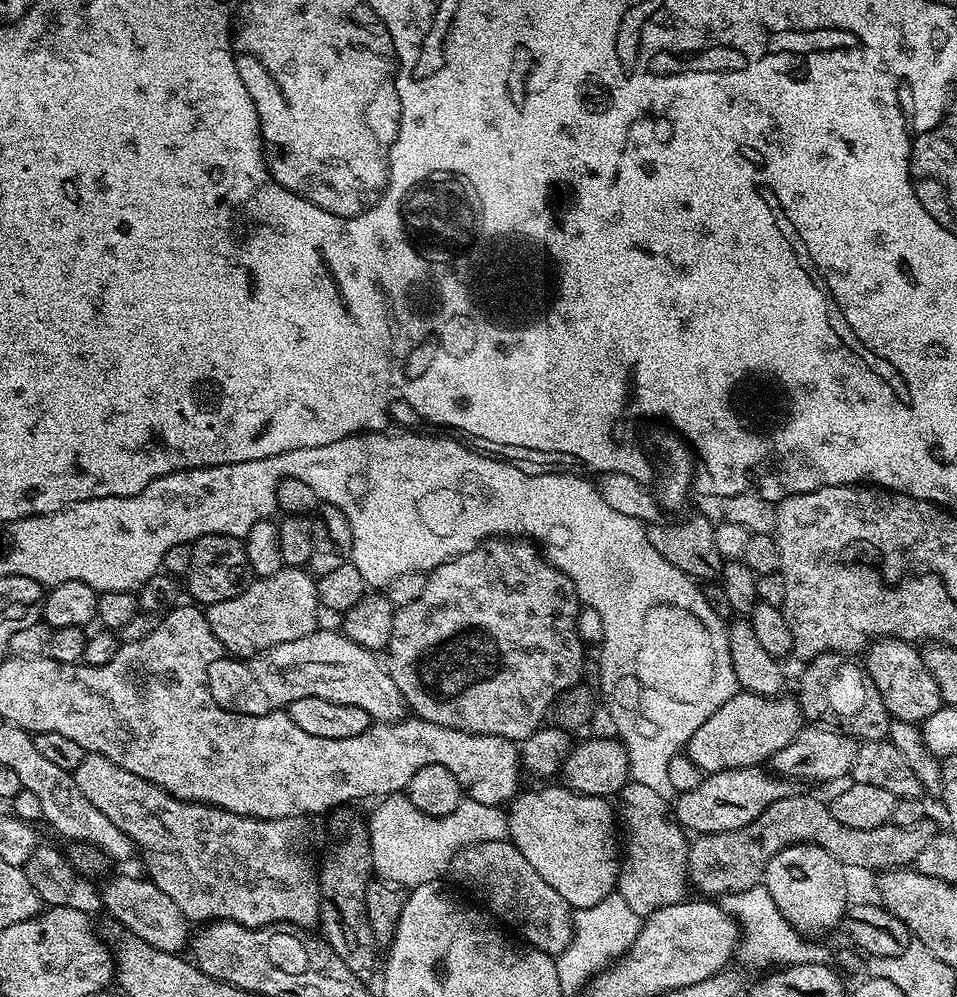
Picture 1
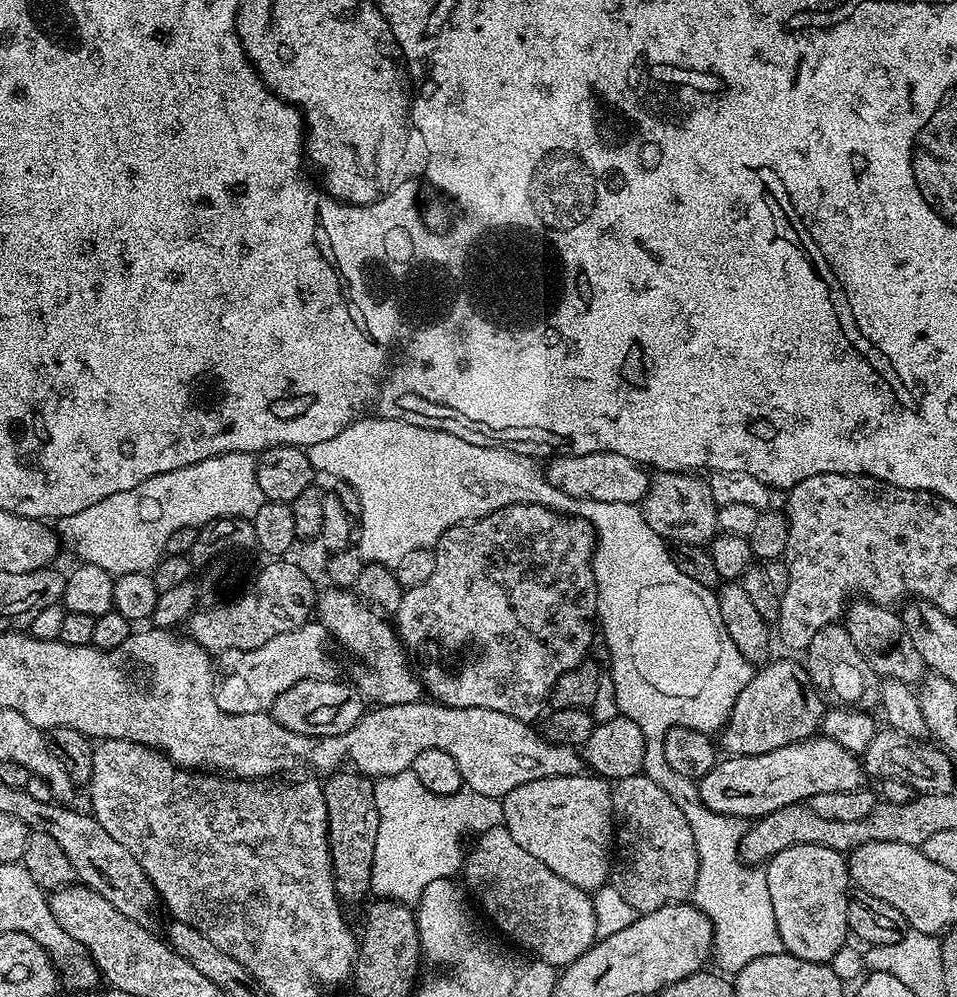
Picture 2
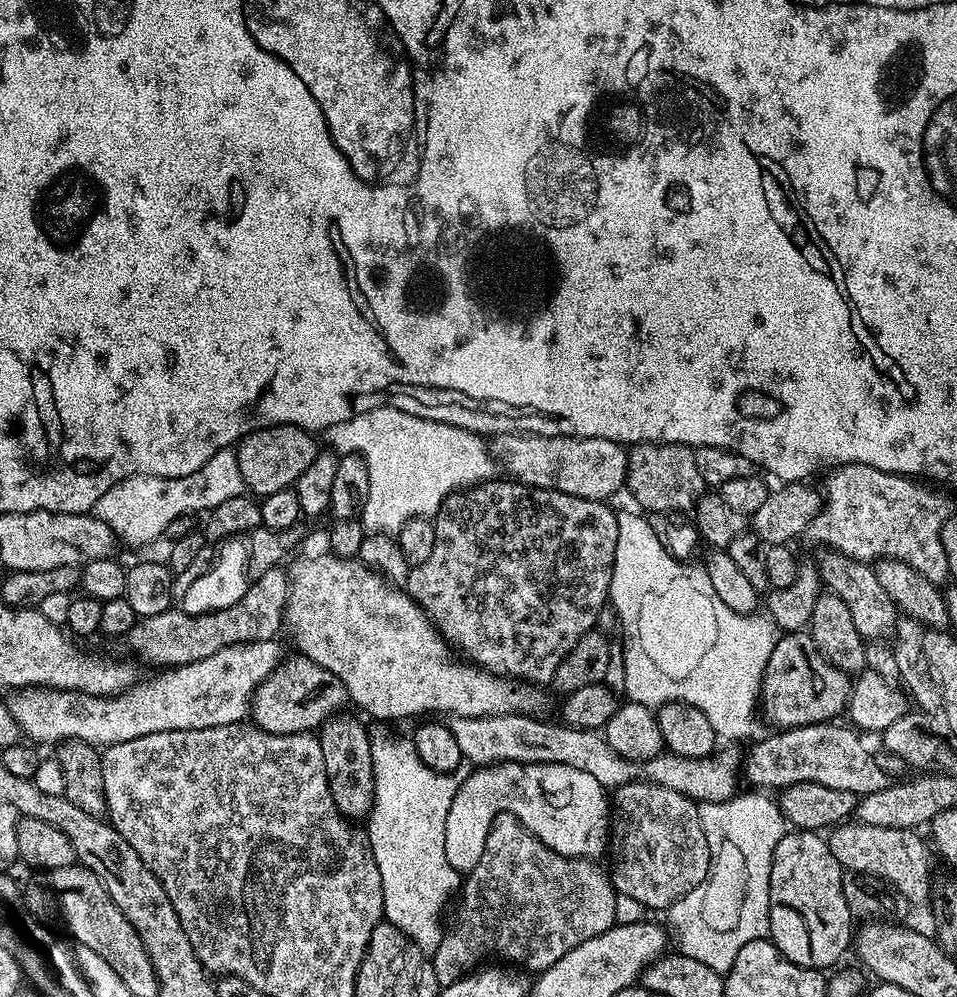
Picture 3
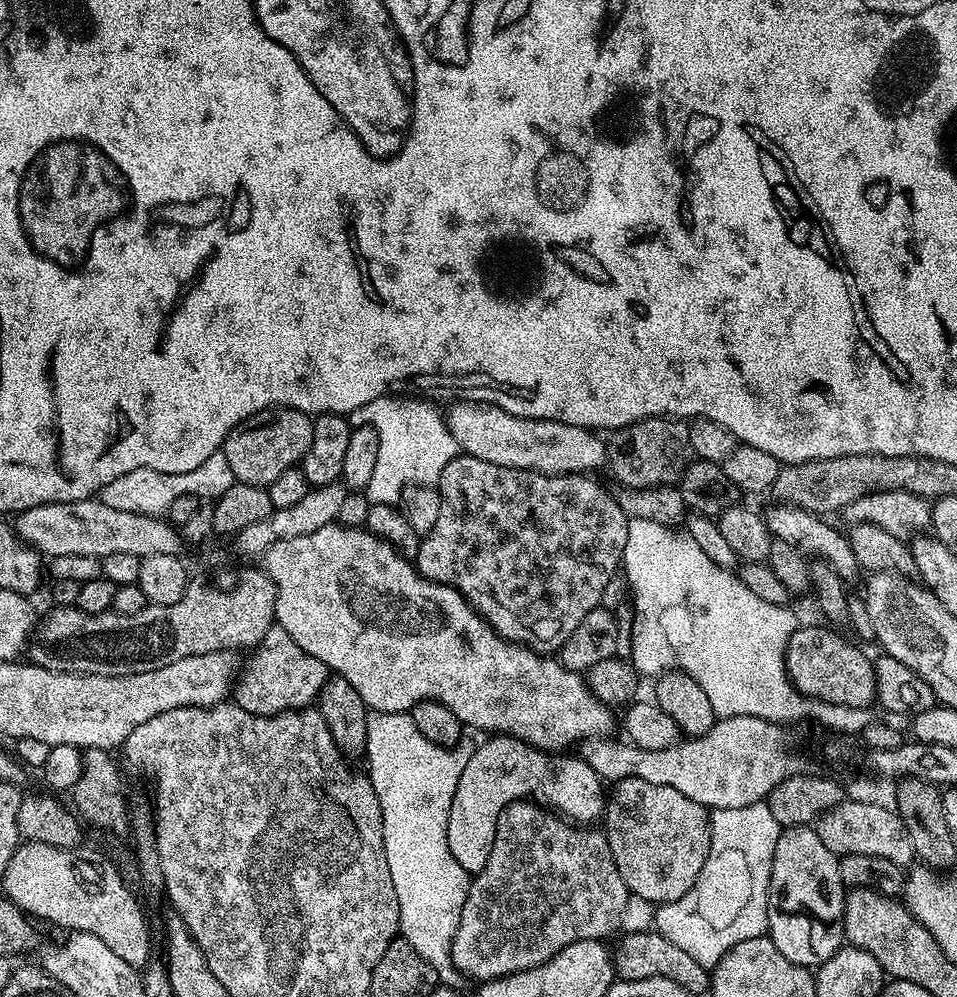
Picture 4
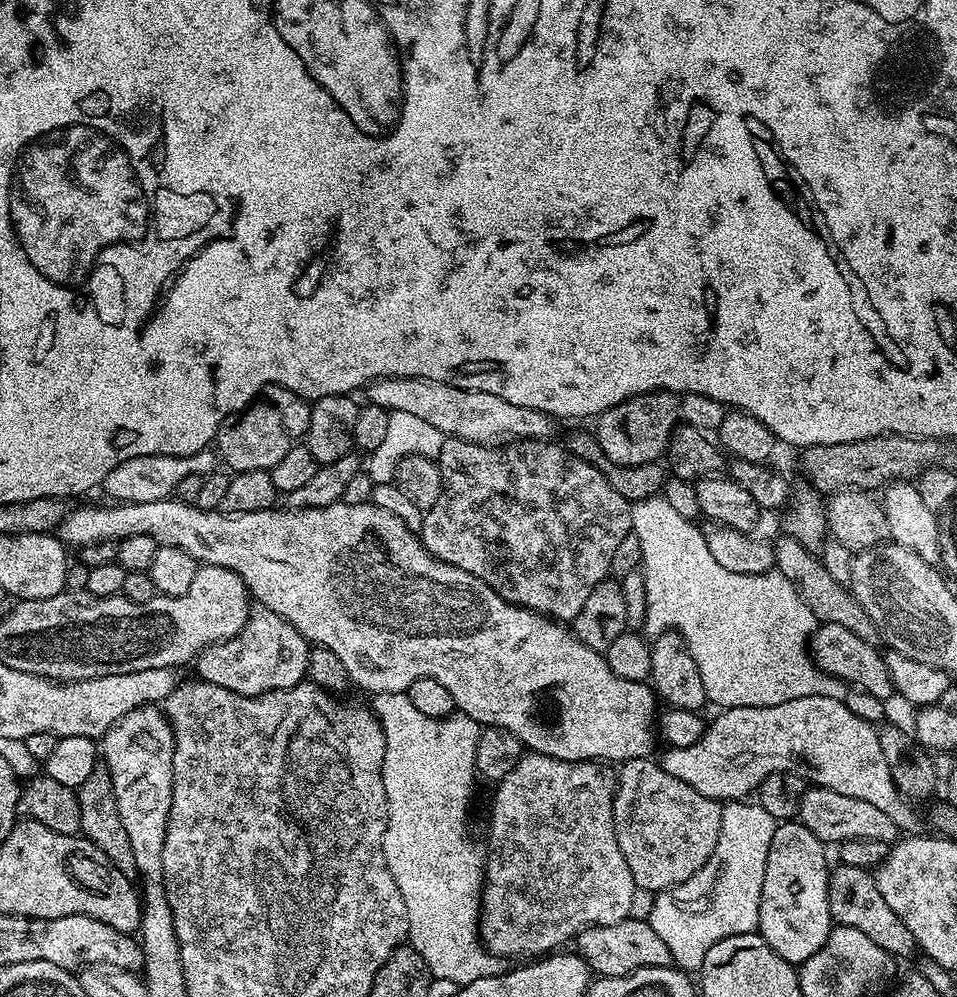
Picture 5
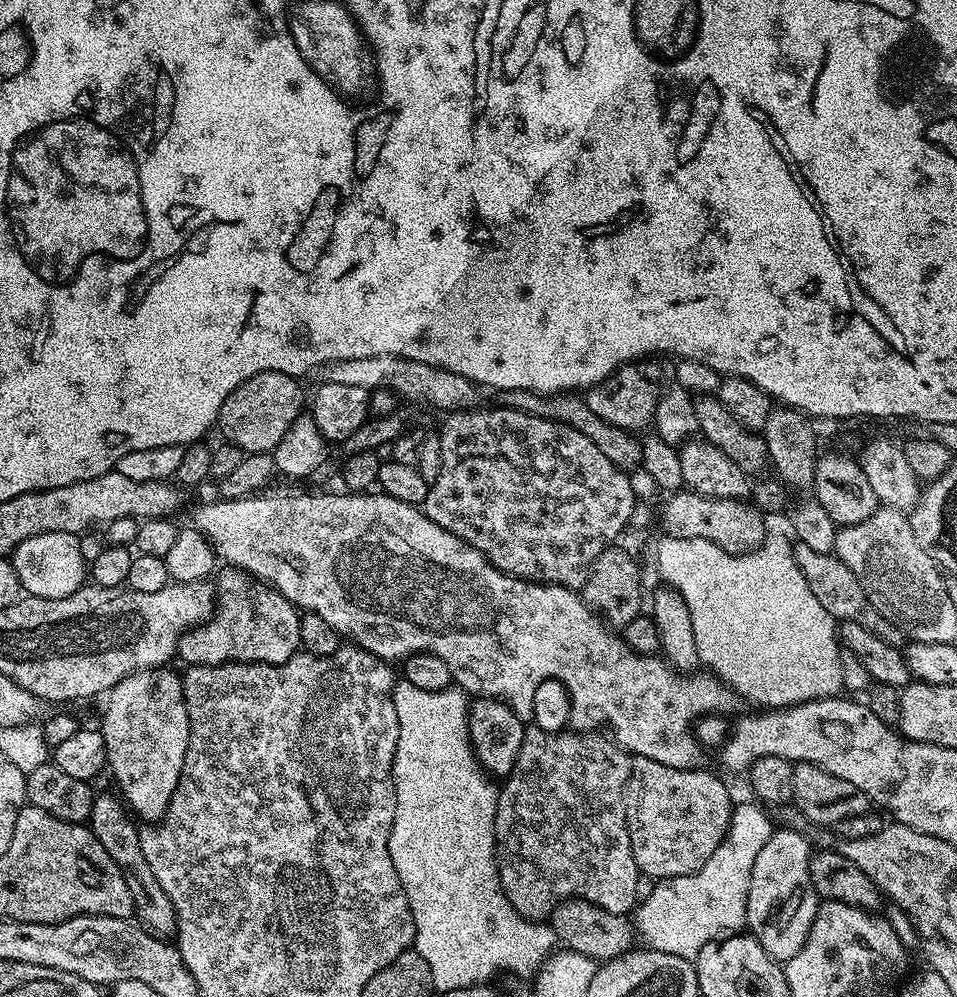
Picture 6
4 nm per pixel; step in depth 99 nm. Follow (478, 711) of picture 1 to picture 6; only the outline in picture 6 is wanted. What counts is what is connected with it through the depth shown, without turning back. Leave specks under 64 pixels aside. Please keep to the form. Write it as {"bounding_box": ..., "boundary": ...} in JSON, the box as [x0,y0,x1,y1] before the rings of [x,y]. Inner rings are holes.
{"bounding_box":[423,406,634,589],"boundary":[[[477,406],[462,412],[450,412],[443,417],[444,425],[438,428],[440,445],[442,446],[442,466],[438,478],[431,481],[428,493],[423,502],[423,510],[442,530],[448,530],[458,538],[462,538],[474,550],[481,552],[495,568],[520,580],[539,582],[542,584],[561,584],[564,588],[583,589],[595,560],[607,548],[615,545],[620,538],[620,531],[626,526],[630,516],[634,497],[630,486],[630,476],[610,458],[606,458],[594,442],[569,424],[561,424],[555,419],[547,420],[544,416],[535,416],[532,412],[523,412],[520,408],[484,408]]]}

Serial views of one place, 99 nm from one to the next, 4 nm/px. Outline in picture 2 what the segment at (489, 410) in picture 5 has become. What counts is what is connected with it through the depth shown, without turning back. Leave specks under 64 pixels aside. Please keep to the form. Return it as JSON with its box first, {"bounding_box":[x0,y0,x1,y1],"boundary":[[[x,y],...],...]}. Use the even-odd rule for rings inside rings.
{"bounding_box":[546,451,651,504],"boundary":[[[610,451],[574,456],[556,454],[549,460],[552,461],[546,464],[548,481],[558,490],[578,500],[638,504],[648,492],[651,480],[649,473],[640,470],[641,465],[626,454],[614,454]]]}

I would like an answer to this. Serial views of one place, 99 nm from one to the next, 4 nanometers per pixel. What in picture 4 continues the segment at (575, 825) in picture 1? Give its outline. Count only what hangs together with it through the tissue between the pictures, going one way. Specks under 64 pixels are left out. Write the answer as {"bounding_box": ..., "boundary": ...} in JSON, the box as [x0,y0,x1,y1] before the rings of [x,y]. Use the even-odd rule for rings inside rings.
{"bounding_box":[446,734,605,874],"boundary":[[[492,734],[487,739],[485,744],[475,745],[450,802],[446,842],[462,870],[475,874],[484,869],[490,846],[494,846],[494,830],[500,812],[515,800],[529,799],[580,826],[591,825],[603,817],[605,785],[600,775],[579,755],[537,750],[533,744],[507,734]]]}

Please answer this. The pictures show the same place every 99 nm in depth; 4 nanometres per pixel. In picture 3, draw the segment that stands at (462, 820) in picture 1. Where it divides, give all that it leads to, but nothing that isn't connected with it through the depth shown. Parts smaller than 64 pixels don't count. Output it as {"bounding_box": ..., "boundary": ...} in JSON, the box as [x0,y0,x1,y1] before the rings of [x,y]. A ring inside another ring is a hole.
{"bounding_box":[366,735,462,954],"boundary":[[[373,735],[372,761],[374,762],[374,802],[372,803],[370,819],[367,821],[367,824],[369,824],[368,828],[366,827],[366,835],[368,838],[368,845],[372,849],[372,857],[378,866],[378,874],[382,874],[384,920],[389,924],[398,926],[398,930],[402,930],[402,934],[406,934],[410,937],[422,951],[431,954],[438,950],[438,946],[442,942],[442,938],[446,931],[446,924],[444,925],[443,922],[440,921],[444,916],[443,908],[447,906],[448,899],[450,899],[452,895],[454,895],[453,897],[457,895],[458,889],[462,884],[461,873],[456,872],[454,866],[450,866],[450,862],[446,862],[446,846],[444,845],[446,814],[450,811],[450,802],[454,802],[454,794],[458,794],[461,777],[451,772],[438,772],[436,769],[430,767],[427,762],[416,753],[411,739],[408,738],[404,738],[404,740],[391,740],[388,736]]]}

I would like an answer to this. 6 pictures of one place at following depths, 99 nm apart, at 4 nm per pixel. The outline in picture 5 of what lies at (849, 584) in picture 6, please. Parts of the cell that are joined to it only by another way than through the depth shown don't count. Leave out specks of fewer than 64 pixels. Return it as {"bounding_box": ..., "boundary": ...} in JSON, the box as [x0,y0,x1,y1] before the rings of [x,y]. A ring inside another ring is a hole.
{"bounding_box":[774,534,882,645],"boundary":[[[783,534],[777,536],[776,544],[774,543],[776,553],[775,571],[781,572],[796,587],[798,594],[806,602],[806,606],[810,606],[810,610],[816,615],[817,621],[846,626],[846,630],[858,634],[858,638],[862,638],[862,642],[879,645],[882,637],[878,626],[874,626],[870,614],[866,614],[866,610],[856,601],[851,591],[845,585],[836,582],[827,573],[821,557],[817,553],[806,550],[806,546],[802,546],[802,542],[798,542],[792,536]]]}

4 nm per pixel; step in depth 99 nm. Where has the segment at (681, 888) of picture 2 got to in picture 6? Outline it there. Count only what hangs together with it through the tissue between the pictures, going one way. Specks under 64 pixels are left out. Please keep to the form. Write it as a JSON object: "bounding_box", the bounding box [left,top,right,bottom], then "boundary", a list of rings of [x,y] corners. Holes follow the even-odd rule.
{"bounding_box":[624,756,734,882],"boundary":[[[638,756],[633,759],[628,788],[624,792],[626,822],[630,834],[630,850],[634,850],[634,862],[640,875],[652,876],[656,882],[671,882],[676,876],[688,876],[697,872],[718,850],[732,821],[734,799],[728,788],[712,772],[700,772],[696,768],[671,768],[654,762],[654,758]]]}

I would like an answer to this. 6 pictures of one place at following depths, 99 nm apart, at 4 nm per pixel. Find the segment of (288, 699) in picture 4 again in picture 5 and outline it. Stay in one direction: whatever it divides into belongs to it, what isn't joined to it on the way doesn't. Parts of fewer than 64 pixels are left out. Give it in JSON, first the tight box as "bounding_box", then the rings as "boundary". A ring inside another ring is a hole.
{"bounding_box":[194,606,309,696],"boundary":[[[256,606],[249,611],[248,623],[239,634],[229,640],[221,640],[218,644],[211,644],[200,651],[194,661],[195,675],[214,686],[234,690],[236,694],[260,696],[263,692],[273,692],[279,688],[289,688],[301,683],[308,674],[309,651],[308,641],[298,630],[294,630],[294,626],[290,626],[290,622],[286,622],[286,618],[274,614],[274,610]]]}

